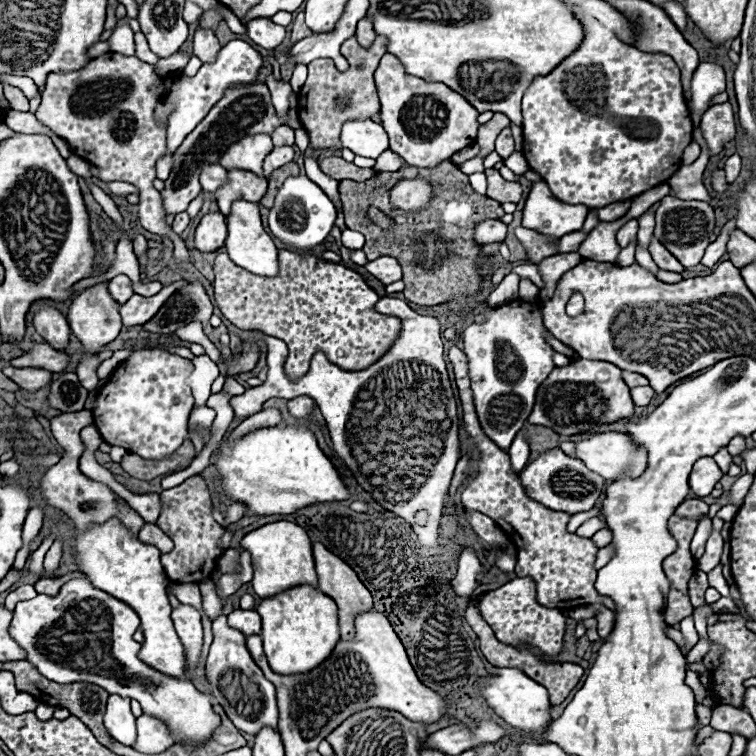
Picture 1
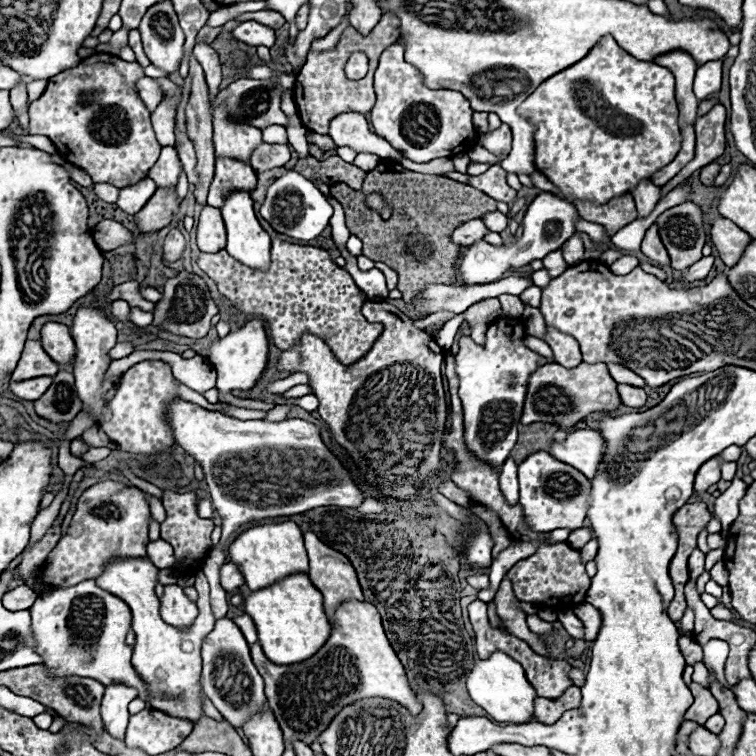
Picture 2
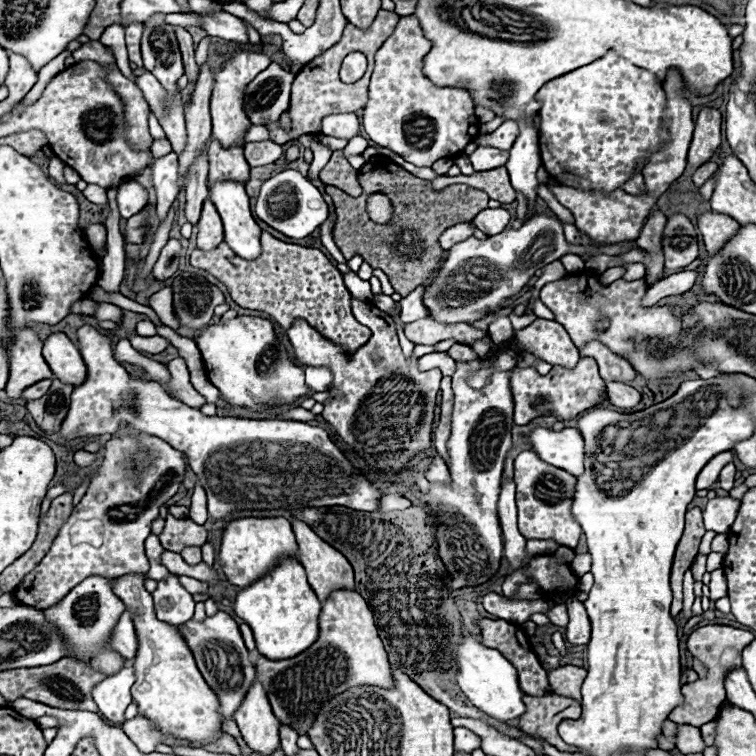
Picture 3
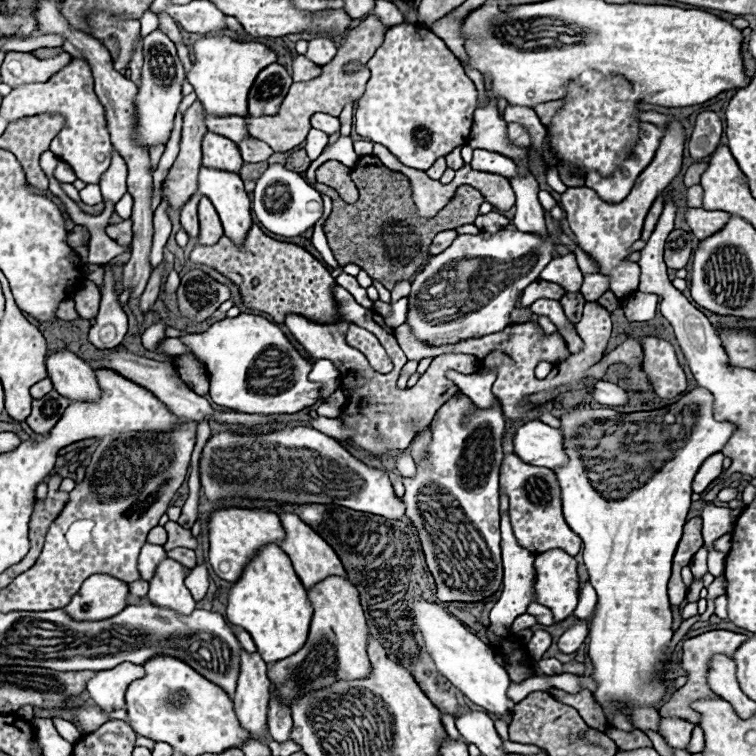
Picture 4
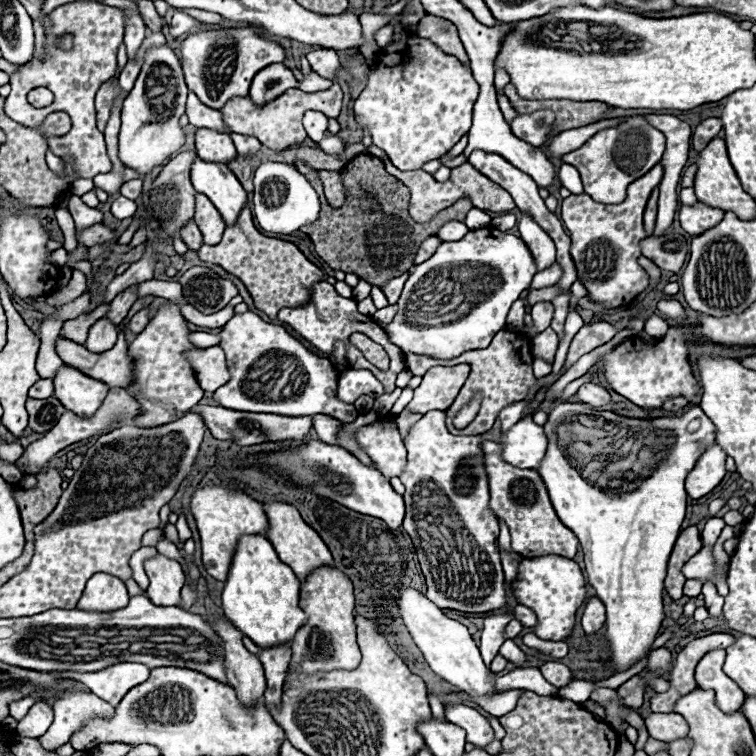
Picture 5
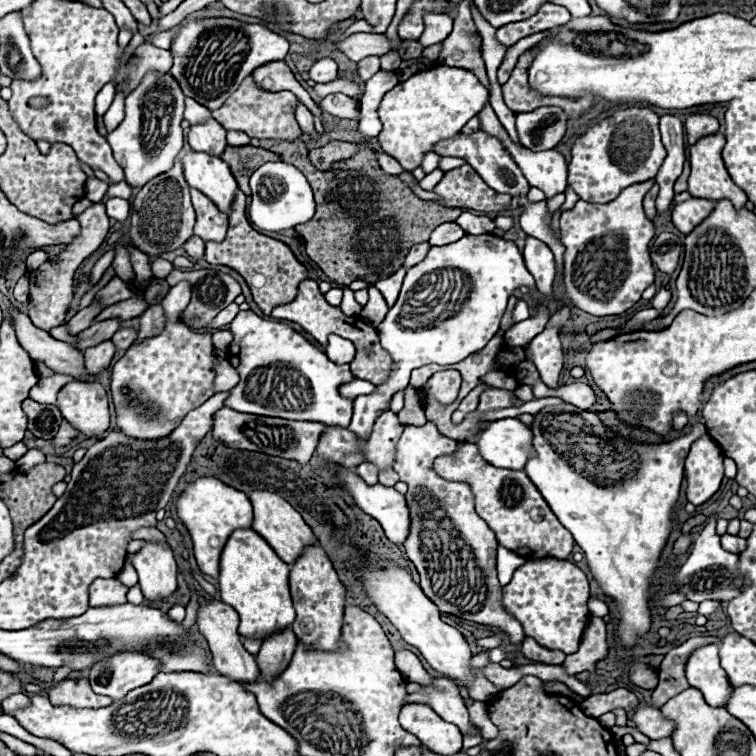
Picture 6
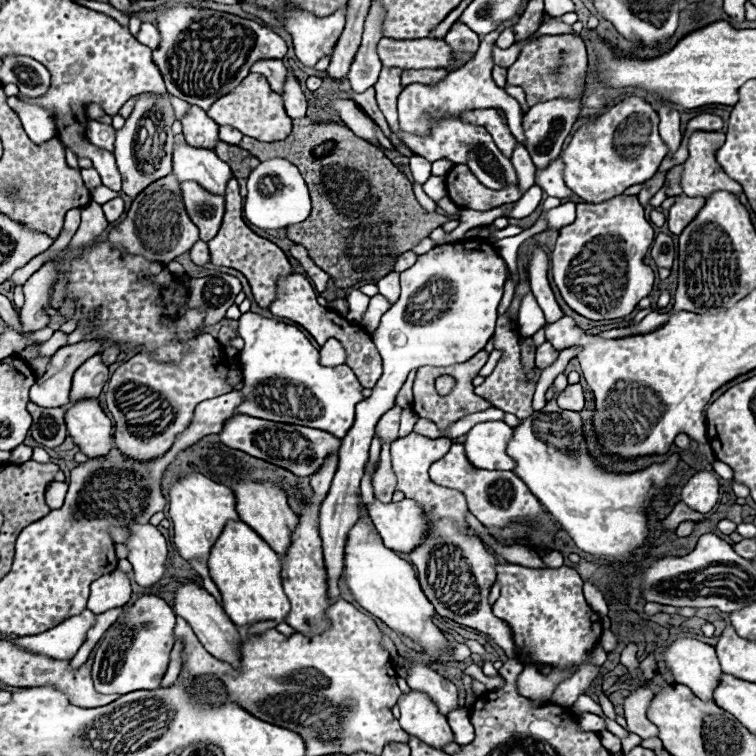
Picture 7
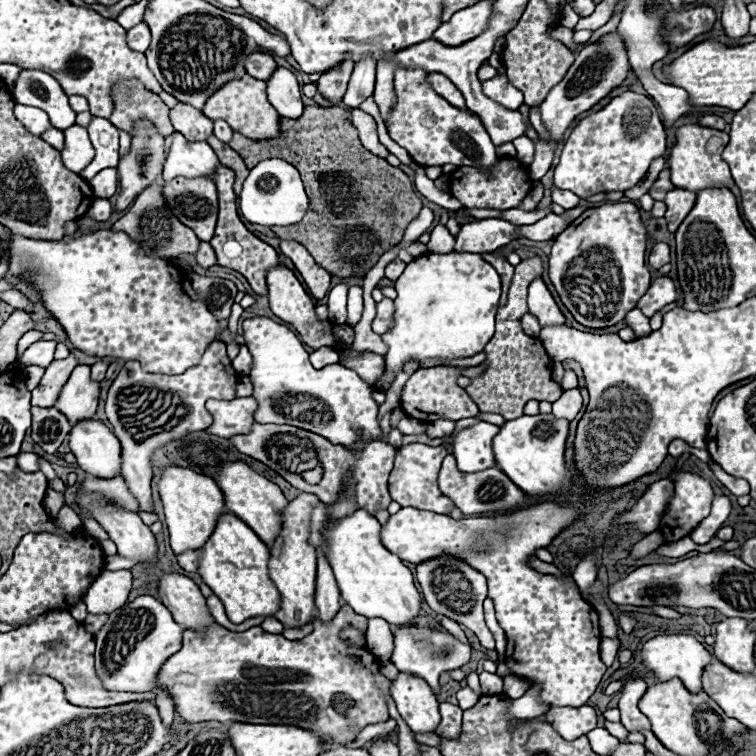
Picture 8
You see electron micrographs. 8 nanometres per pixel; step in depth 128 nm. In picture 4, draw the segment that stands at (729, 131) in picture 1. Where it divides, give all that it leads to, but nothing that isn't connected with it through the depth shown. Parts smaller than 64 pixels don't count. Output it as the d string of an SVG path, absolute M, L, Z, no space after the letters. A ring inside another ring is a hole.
M702 112L696 120L694 132L690 136L690 156L710 156L718 142L720 142L720 134L722 134L722 120L718 118L716 112Z

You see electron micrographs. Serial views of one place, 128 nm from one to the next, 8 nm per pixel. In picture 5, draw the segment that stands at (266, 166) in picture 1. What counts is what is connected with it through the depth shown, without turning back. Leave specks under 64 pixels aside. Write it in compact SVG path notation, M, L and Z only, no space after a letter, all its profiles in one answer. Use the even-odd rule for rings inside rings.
M230 134L230 136L234 140L234 146L236 146L238 154L254 154L262 146L256 138L250 138L250 136L244 136L244 134Z

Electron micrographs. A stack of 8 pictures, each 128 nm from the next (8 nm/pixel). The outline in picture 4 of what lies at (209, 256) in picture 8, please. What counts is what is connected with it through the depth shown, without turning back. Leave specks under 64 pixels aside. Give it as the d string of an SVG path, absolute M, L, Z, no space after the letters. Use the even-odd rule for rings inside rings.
M194 194L182 208L182 214L180 214L180 224L182 228L186 230L186 234L190 238L196 238L198 236L198 200L200 200L200 194Z

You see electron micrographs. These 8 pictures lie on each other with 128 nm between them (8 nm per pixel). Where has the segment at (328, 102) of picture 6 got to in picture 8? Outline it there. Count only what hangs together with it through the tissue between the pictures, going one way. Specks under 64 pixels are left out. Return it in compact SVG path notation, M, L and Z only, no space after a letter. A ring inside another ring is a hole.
M352 110L352 124L356 126L356 130L360 132L360 140L364 144L366 150L370 150L372 154L386 158L388 150L378 142L378 134L376 134L376 122L370 114L362 112L362 110Z

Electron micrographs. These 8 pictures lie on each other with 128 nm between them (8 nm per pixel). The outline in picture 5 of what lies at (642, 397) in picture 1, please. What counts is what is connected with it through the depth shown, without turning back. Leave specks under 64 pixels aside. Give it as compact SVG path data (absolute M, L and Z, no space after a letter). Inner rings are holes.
M588 382L588 384L580 386L580 390L576 392L576 400L582 404L590 404L592 408L600 408L610 402L610 394L602 386Z

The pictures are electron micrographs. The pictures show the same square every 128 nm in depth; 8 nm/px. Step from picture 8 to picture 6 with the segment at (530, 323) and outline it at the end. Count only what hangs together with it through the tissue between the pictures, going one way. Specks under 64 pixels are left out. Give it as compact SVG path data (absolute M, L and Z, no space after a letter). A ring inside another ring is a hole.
M466 234L454 244L432 246L428 256L406 272L404 286L396 304L388 310L384 322L376 326L380 344L392 358L392 368L388 380L376 386L376 392L358 396L354 400L354 416L348 430L354 430L356 438L360 442L366 442L366 438L370 438L370 426L374 426L380 412L388 408L392 396L408 386L410 372L414 368L426 364L458 364L470 354L482 350L500 328L500 318L506 310L508 296L520 286L529 287L531 297L535 296L535 279L526 270L522 254L514 242L506 242L504 238L498 238L494 234ZM424 290L430 290L424 300L434 294L436 304L424 304L424 300L416 304L418 300L414 300L414 296L418 298L418 294ZM446 308L448 314L444 318L442 312ZM412 314L428 314L426 320L432 322L426 324L428 328L412 330Z

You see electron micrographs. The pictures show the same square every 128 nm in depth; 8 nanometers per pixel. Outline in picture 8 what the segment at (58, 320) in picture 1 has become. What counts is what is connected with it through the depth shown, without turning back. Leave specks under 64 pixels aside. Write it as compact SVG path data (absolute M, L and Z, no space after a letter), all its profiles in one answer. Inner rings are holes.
M100 420L78 422L70 430L70 448L84 472L98 478L114 478L120 474L120 442Z

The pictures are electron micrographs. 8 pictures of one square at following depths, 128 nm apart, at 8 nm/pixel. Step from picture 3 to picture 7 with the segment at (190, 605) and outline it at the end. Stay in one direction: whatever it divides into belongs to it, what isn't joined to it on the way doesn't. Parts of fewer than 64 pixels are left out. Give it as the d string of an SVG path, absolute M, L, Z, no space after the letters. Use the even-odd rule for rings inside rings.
M130 524L130 526L124 526L128 528L130 536L128 540L124 542L124 546L128 548L128 562L134 566L134 580L140 584L140 586L152 586L156 584L162 576L164 576L164 564L166 564L166 558L168 558L168 544L166 544L166 538L158 532L156 526L152 524Z

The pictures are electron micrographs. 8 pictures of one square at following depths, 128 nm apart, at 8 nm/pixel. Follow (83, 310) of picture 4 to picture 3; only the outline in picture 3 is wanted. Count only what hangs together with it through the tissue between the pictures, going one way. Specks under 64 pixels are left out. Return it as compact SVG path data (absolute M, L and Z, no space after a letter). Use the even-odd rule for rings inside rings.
M96 302L96 312L92 314L98 320L122 320L122 310L108 302Z

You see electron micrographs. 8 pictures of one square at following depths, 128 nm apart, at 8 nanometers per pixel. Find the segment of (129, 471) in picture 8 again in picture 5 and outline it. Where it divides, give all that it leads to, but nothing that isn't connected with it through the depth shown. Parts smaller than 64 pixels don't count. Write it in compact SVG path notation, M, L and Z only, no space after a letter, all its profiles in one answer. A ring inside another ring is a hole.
M166 302L158 308L156 316L148 322L144 332L140 332L128 346L128 354L134 364L134 382L126 390L130 390L130 394L134 394L134 400L138 400L140 404L140 414L138 418L134 418L136 426L150 428L174 422L176 418L188 414L190 408L194 408L202 400L204 390L198 386L194 368L186 360L186 352L196 348L188 340L188 336L188 322L184 320L180 306L174 302Z

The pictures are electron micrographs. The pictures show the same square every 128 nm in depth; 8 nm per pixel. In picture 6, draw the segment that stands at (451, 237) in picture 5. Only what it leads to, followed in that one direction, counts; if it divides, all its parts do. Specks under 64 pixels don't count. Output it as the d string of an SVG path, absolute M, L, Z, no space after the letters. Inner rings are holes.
M448 222L448 224L442 224L438 226L432 236L430 236L430 246L446 246L446 244L452 244L460 240L463 236L466 235L466 232L456 224L456 222Z

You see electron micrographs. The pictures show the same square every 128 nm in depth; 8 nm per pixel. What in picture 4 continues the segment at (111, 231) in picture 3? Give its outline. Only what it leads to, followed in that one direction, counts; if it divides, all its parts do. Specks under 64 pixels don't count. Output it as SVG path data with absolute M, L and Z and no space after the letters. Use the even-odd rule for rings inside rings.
M114 150L114 158L112 158L112 164L110 164L110 170L106 170L106 174L102 174L102 178L98 182L104 200L110 200L110 202L116 204L126 194L126 176L128 176L126 162ZM106 270L100 310L88 332L90 344L94 344L98 350L110 350L110 348L120 346L128 330L128 318L118 304L118 294L114 292L114 286L116 286L116 280L112 272Z

